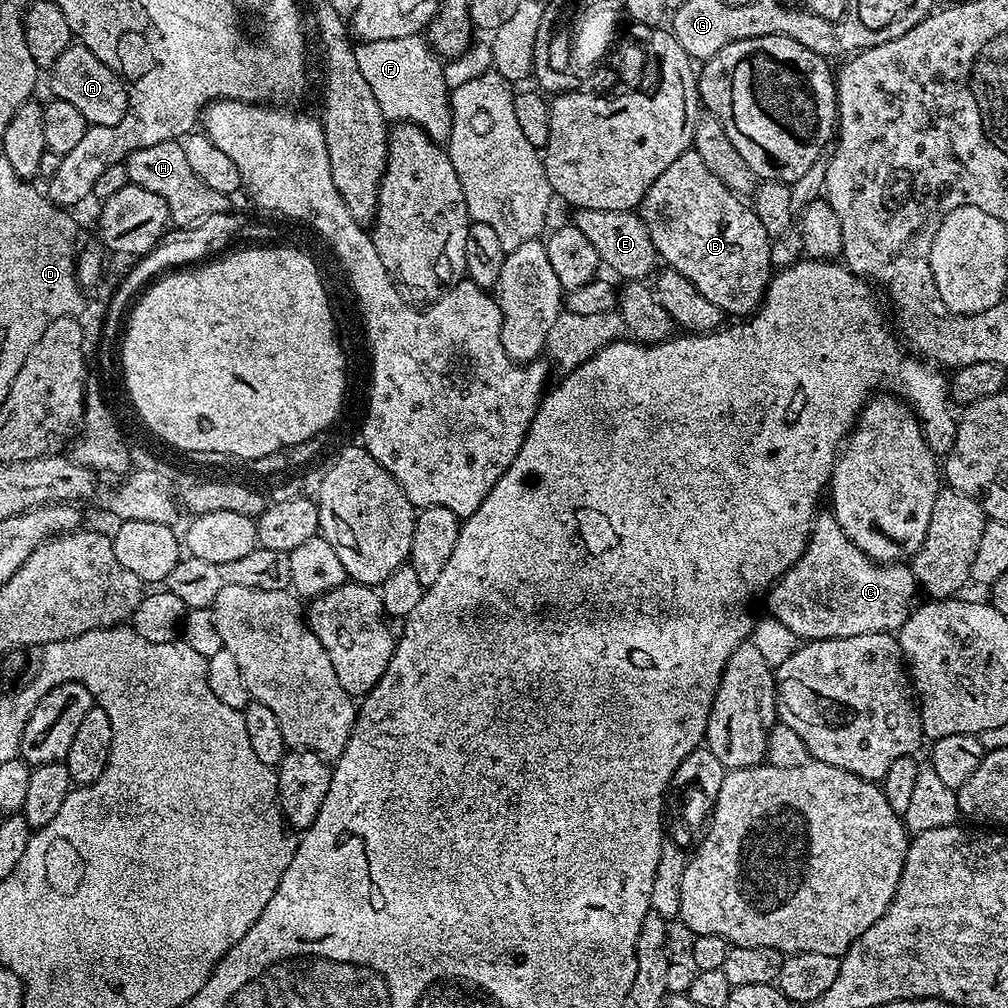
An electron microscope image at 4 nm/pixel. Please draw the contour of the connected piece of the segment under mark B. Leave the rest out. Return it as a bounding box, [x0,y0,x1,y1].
[638,150,774,318]

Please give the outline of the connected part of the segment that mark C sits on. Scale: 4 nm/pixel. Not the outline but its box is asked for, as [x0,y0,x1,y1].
[766,510,918,642]

